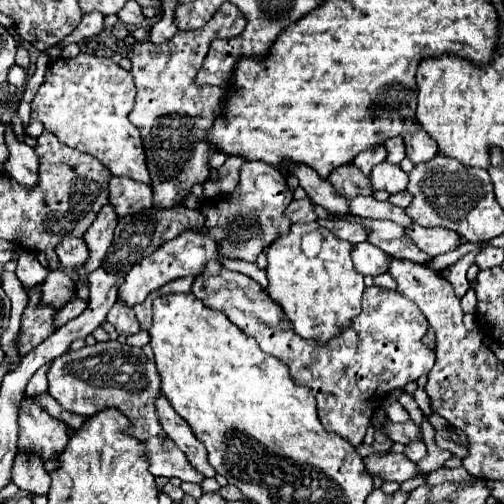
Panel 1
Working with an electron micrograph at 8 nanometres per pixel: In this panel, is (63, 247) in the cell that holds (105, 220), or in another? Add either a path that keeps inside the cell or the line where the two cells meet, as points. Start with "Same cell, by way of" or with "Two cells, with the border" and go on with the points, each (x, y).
Two cells, with the border (77, 272), (84, 266), (84, 263), (88, 262), (88, 259), (90, 258), (90, 250), (88, 249), (88, 244), (84, 241), (83, 238)

